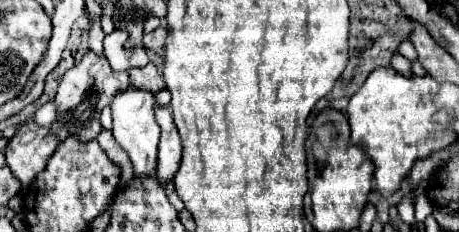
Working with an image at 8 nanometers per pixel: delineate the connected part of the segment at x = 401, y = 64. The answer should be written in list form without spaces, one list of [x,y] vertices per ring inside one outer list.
[[[395,53],[395,55],[393,55],[391,67],[393,67],[397,73],[401,73],[401,75],[411,75],[411,61],[409,61],[409,59],[405,59],[405,57],[403,57],[403,55],[399,55],[399,53]]]

